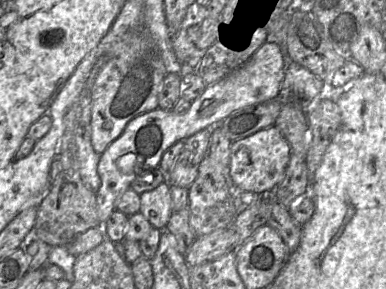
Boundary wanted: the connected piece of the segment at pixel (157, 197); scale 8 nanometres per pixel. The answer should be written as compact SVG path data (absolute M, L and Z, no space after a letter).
M162 182L155 189L140 194L140 213L152 227L164 230L172 214L170 185Z

